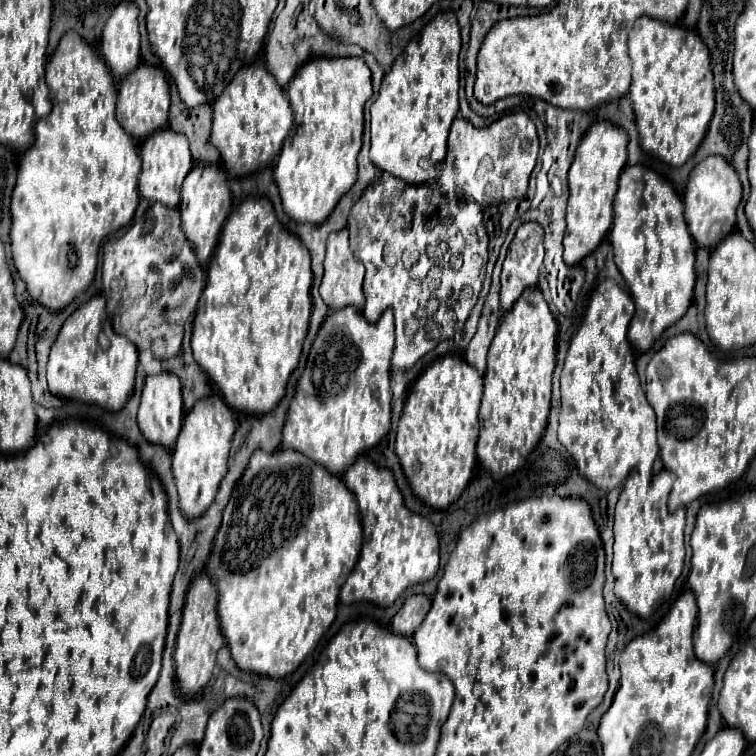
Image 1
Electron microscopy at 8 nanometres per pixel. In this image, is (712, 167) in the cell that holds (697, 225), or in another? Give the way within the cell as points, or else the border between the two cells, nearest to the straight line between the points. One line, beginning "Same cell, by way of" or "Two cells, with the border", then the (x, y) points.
Same cell, by way of (696, 225)

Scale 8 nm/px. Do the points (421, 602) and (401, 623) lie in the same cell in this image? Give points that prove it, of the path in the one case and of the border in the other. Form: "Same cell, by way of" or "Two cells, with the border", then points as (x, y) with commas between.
Same cell, by way of (407, 614)

